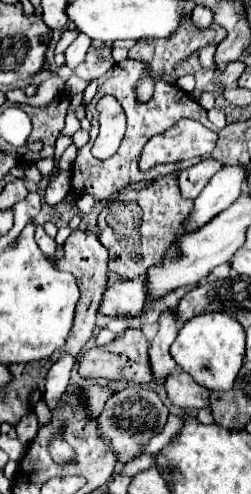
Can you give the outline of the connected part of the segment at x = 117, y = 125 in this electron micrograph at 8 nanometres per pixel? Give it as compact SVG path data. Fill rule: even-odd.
M114 96L100 98L98 114L100 114L100 134L92 146L92 154L100 160L106 160L116 154L124 138L126 114Z

